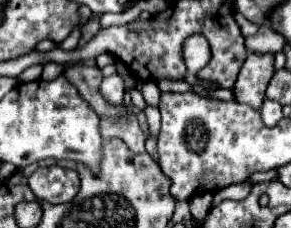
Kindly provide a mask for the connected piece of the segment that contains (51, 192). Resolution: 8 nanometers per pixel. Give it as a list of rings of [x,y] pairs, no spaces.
[[[59,165],[39,167],[29,177],[29,187],[37,199],[47,203],[67,203],[79,191],[79,175],[75,171],[61,169]]]

